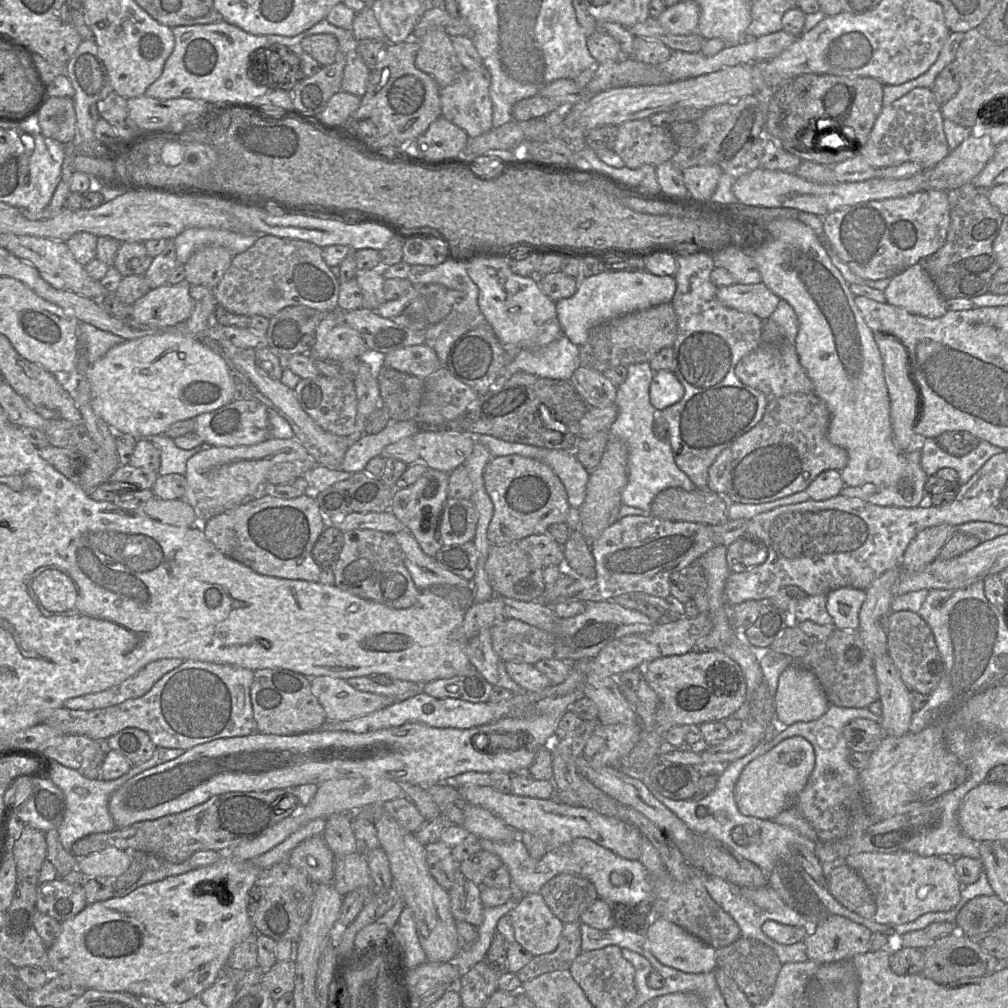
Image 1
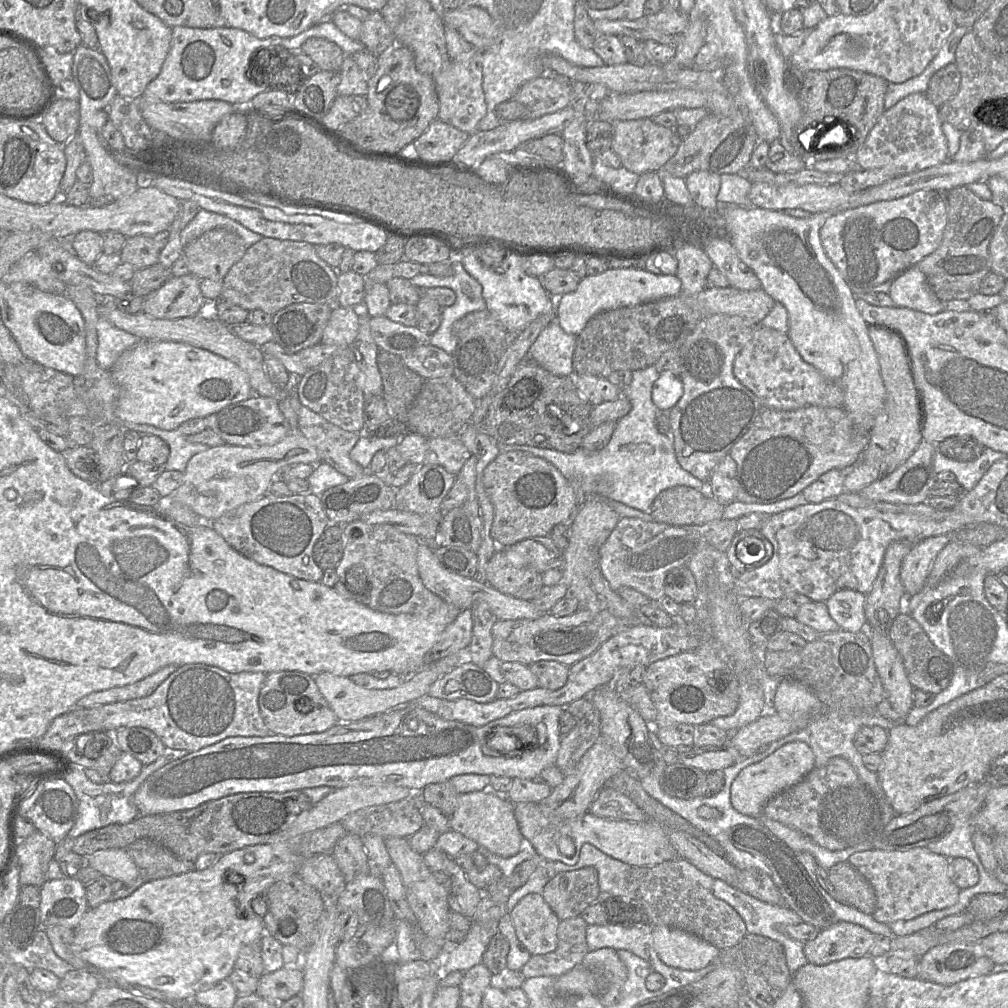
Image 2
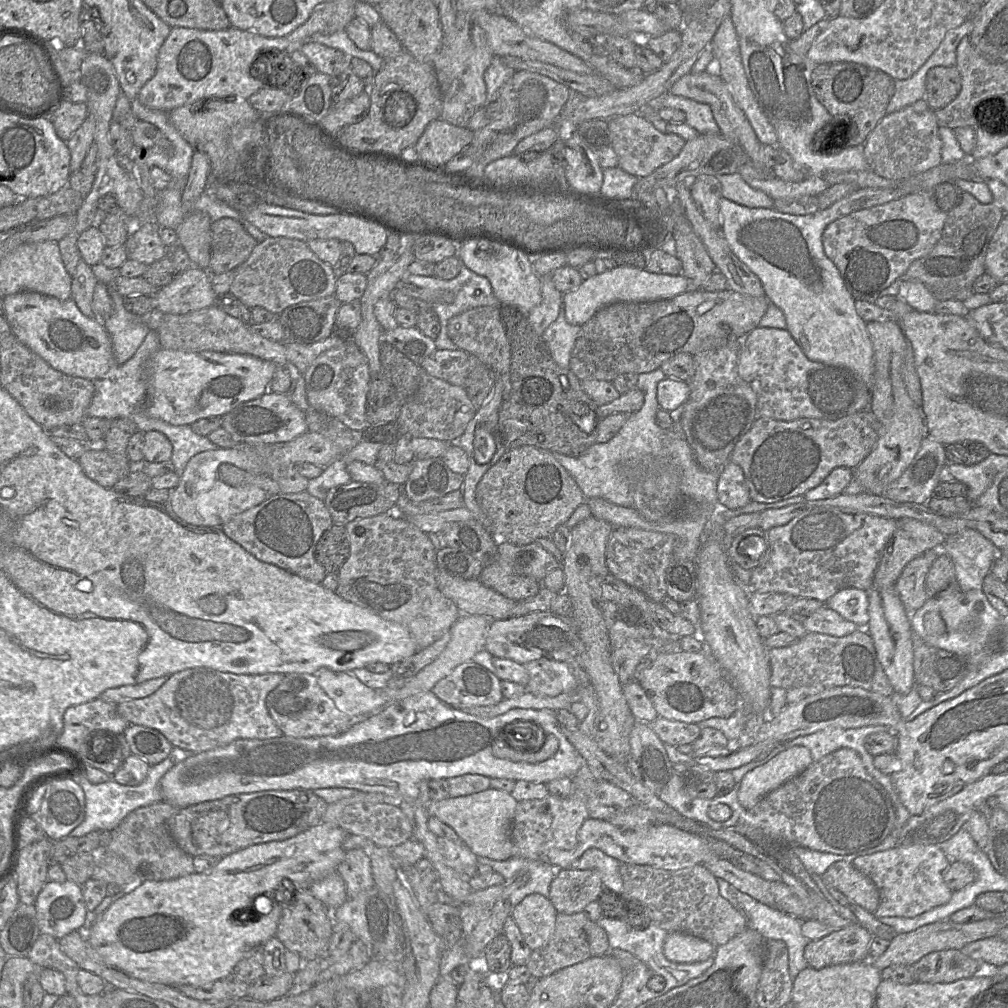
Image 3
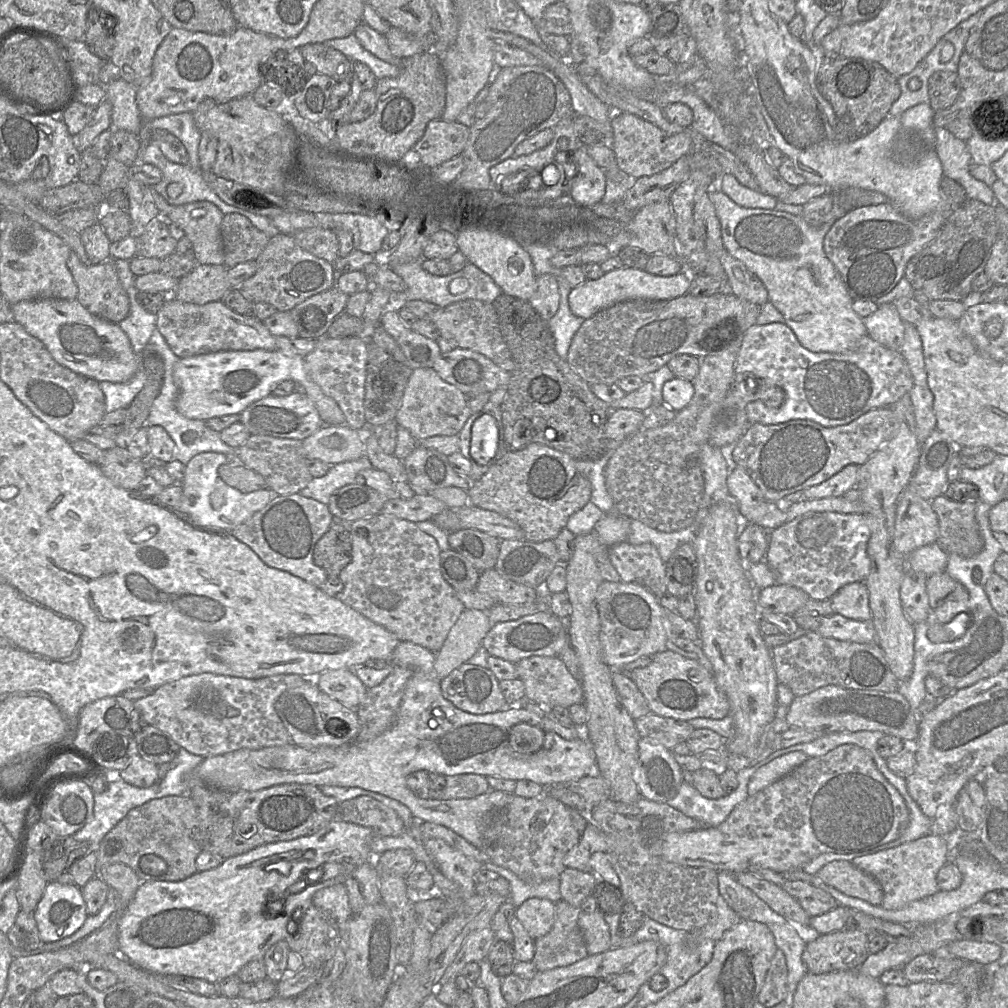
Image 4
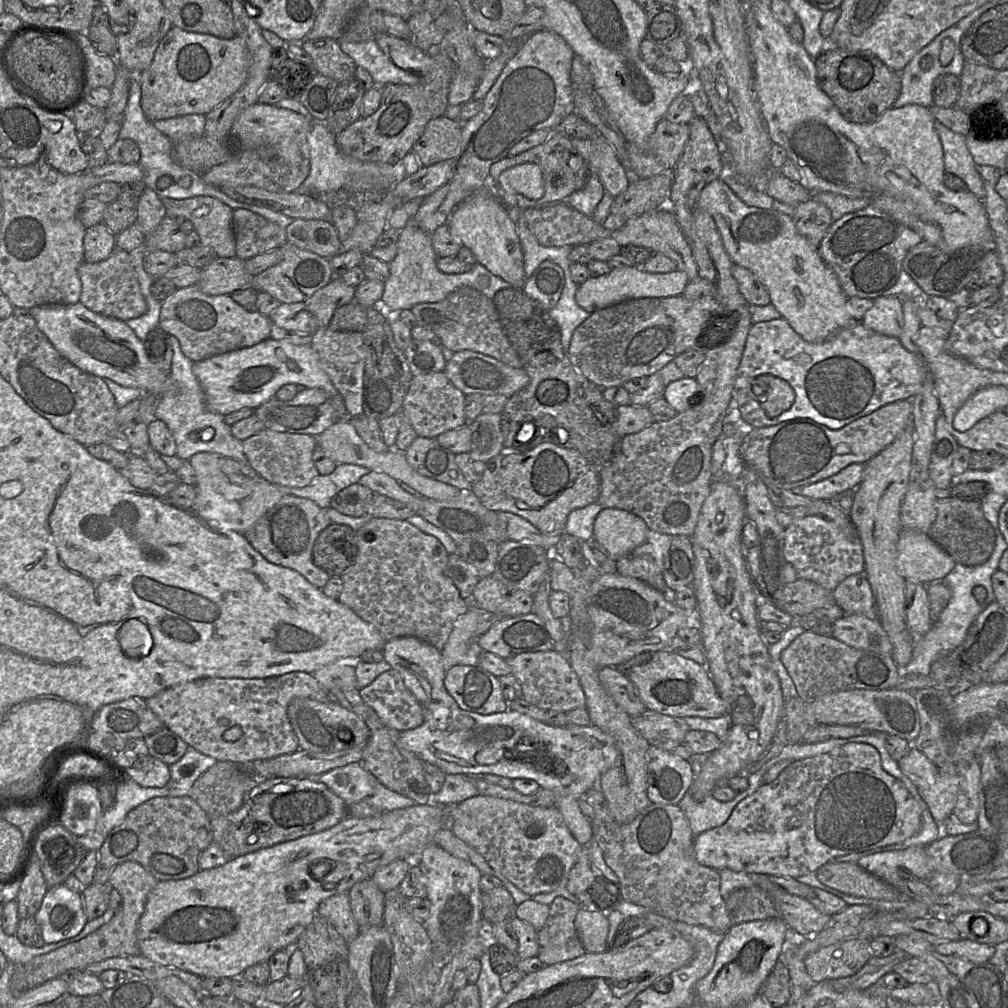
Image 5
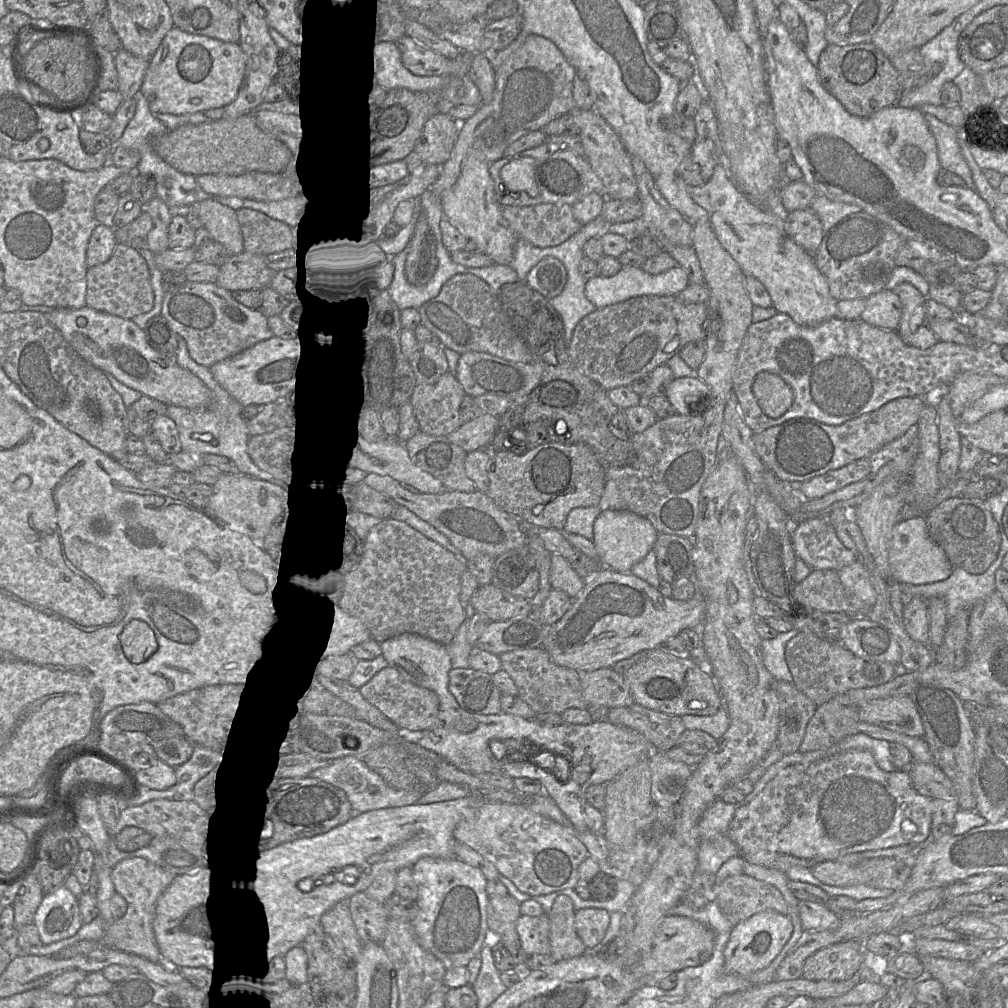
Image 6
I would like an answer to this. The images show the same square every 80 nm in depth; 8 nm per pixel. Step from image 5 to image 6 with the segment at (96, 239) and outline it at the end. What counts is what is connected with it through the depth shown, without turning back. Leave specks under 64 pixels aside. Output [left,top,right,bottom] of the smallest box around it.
[86,222,118,268]

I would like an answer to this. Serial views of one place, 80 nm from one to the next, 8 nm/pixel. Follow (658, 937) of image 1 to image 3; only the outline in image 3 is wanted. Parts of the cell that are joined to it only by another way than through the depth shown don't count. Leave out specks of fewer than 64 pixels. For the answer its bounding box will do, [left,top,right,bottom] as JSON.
[664,932,716,963]

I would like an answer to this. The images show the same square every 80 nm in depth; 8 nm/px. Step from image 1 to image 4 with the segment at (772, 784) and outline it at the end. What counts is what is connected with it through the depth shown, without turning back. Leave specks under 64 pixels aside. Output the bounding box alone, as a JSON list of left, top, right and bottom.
[748,751,808,796]

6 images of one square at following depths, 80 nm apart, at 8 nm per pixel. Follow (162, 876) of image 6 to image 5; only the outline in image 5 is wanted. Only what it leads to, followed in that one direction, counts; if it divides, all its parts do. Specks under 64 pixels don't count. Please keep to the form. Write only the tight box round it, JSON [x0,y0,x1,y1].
[23,861,158,989]

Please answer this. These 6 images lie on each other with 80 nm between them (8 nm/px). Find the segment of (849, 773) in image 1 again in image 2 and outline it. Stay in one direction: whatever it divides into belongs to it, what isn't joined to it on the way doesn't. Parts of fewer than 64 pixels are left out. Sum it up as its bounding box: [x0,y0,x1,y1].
[783,712,894,787]

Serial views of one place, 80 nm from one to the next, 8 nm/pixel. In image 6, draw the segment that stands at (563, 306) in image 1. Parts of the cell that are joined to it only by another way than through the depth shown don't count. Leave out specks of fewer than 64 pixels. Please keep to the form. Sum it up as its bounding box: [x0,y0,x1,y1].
[585,266,688,308]

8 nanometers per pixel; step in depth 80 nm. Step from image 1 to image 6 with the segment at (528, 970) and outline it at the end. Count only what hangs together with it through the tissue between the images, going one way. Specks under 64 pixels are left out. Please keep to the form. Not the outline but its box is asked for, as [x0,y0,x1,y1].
[548,895,586,962]

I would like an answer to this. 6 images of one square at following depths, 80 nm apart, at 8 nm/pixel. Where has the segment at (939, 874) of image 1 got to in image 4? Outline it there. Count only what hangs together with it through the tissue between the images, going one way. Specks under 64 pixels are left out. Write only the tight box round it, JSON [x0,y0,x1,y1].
[852,834,949,910]

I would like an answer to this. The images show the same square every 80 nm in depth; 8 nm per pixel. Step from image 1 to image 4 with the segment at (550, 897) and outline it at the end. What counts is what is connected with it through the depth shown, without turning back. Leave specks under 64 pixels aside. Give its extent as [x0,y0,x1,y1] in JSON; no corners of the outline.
[559,868,600,907]

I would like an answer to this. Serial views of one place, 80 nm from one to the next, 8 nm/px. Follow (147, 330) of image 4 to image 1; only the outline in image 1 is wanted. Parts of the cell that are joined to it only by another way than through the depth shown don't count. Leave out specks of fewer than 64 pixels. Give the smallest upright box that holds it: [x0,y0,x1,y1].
[78,321,125,364]

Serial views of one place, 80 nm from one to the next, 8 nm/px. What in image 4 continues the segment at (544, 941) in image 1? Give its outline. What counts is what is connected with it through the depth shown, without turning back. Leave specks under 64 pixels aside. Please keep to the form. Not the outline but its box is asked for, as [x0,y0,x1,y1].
[514,899,555,941]

